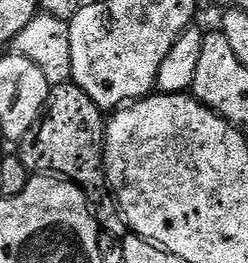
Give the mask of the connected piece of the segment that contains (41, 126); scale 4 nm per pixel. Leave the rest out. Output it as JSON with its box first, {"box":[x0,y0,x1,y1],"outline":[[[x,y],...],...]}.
{"box":[19,82,127,237],"outline":[[[72,82],[52,85],[45,109],[19,142],[19,155],[30,174],[56,174],[80,186],[97,217],[98,228],[107,234],[124,237],[127,232],[125,218],[117,207],[105,173],[106,123],[103,109],[95,106],[79,85]]]}

